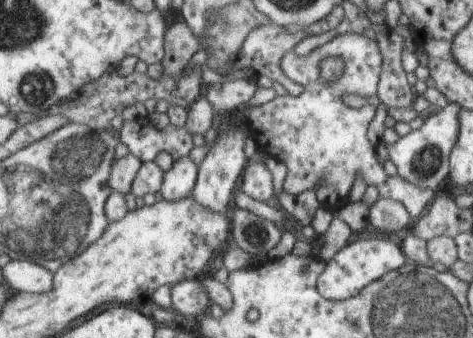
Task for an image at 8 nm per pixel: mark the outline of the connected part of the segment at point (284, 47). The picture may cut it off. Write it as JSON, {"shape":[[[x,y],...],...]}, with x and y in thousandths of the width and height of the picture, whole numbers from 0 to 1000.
{"shape":[[[569,71],[552,74],[533,89],[514,130],[510,157],[518,178],[501,178],[493,169],[495,201],[514,192],[539,207],[543,231],[562,222],[609,266],[613,281],[630,284],[641,272],[643,254],[615,237],[594,201],[594,178],[611,154],[619,151],[626,130],[632,130],[653,98],[643,89],[630,98],[611,98],[605,80]]]}

